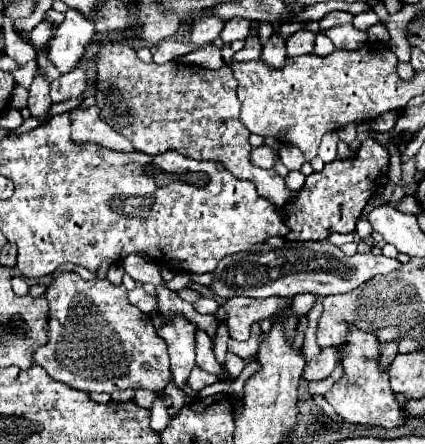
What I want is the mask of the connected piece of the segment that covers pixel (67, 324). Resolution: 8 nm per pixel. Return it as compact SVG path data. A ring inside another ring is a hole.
M63 272L51 280L45 292L51 304L49 316L49 342L35 352L35 364L43 366L45 372L71 388L91 392L115 392L123 388L147 388L153 392L163 392L173 380L169 368L169 356L163 340L159 340L153 322L137 306L129 304L125 286L113 286L107 278L83 280L77 272Z

